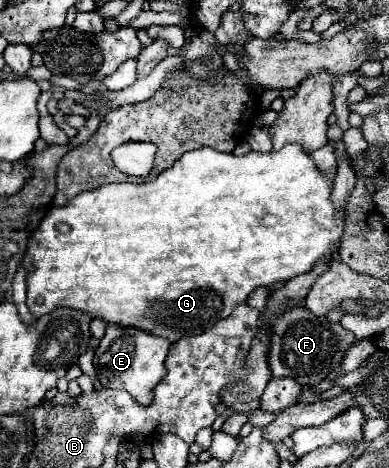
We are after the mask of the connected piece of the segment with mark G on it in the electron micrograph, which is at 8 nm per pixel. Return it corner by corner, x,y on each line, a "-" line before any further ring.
288,144
282,150
270,152
248,152
244,156
234,156
226,152
218,152
214,148
200,148
186,152
176,164
152,182
144,184
104,184
92,192
84,192
70,200
64,208
50,208
44,216
36,232
28,240
26,250
26,270
28,270
28,298
26,304
34,316
42,316
52,312
58,306
68,306
86,312
92,318
102,318
106,324
120,324
120,326
134,326
156,336
164,336
170,342
180,338
194,336
200,332
210,330
222,318
228,318
236,304
244,304
250,292
260,286
270,286
274,282
288,282
294,276
310,272
320,260
332,260
338,254
338,246
344,236
344,216
332,204
332,180
318,170
316,162
310,158
308,152
300,144

